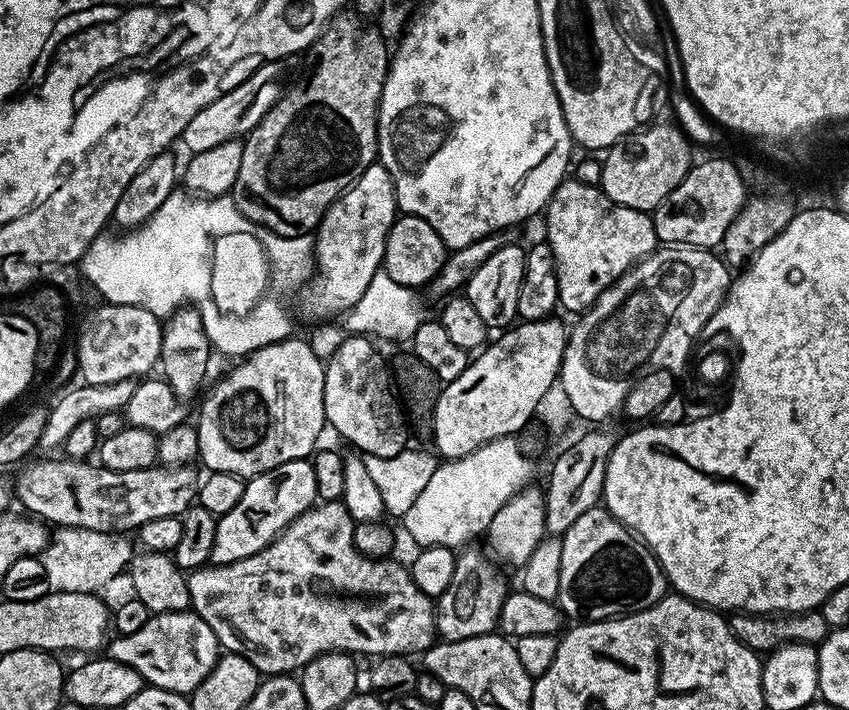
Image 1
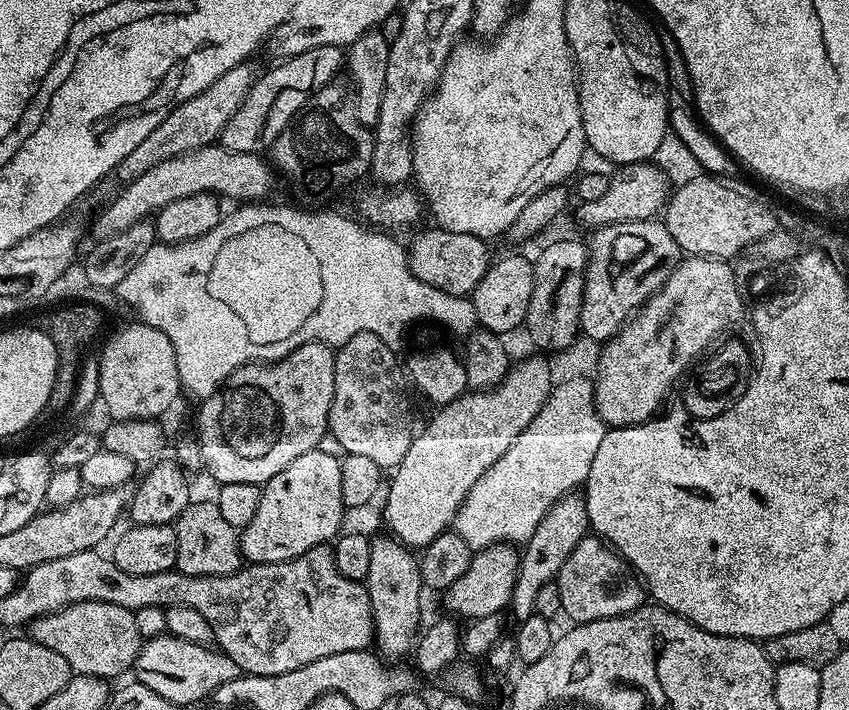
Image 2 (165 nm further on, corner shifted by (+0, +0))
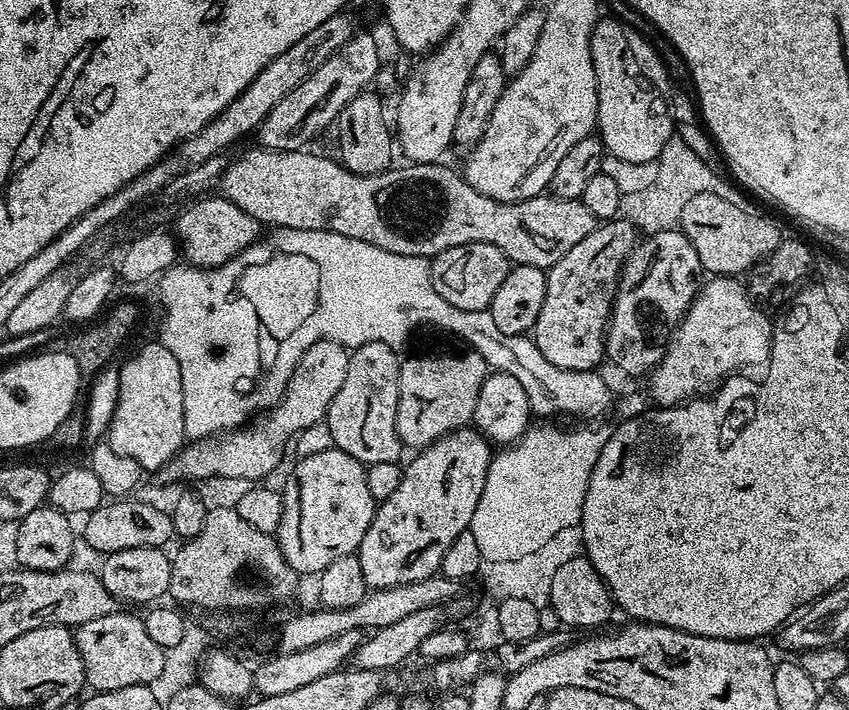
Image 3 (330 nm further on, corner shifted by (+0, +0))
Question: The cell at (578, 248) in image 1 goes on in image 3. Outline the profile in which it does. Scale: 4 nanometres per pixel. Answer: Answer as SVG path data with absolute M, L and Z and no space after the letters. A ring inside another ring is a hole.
M679 230L654 232L645 235L633 248L628 261L620 272L620 283L616 285L616 296L612 299L612 314L608 318L608 327L604 338L604 350L607 359L613 360L628 376L647 377L658 366L668 347L669 339L680 319L688 313L688 307L702 287L702 269L694 246Z

